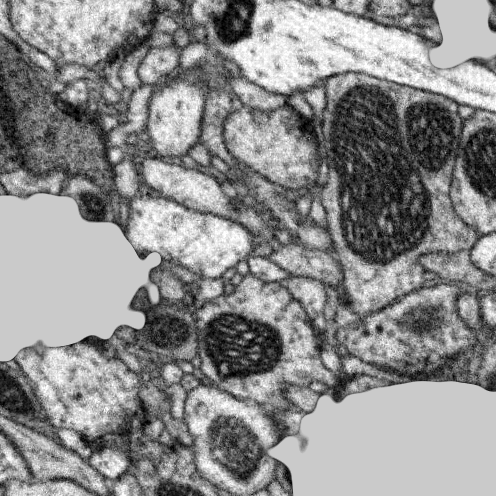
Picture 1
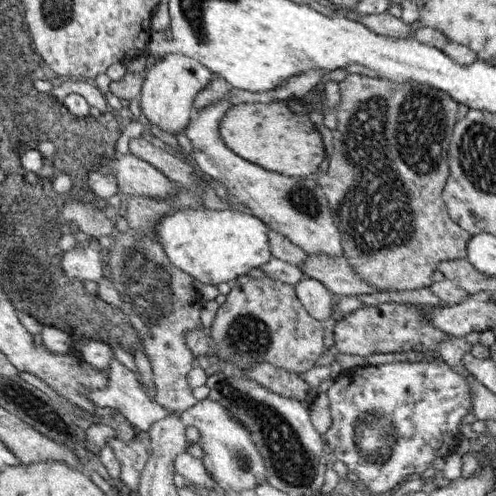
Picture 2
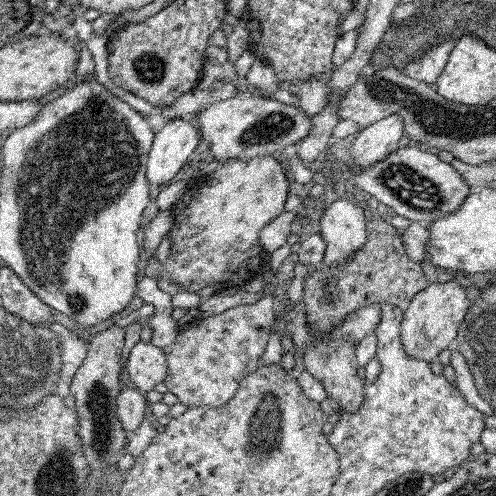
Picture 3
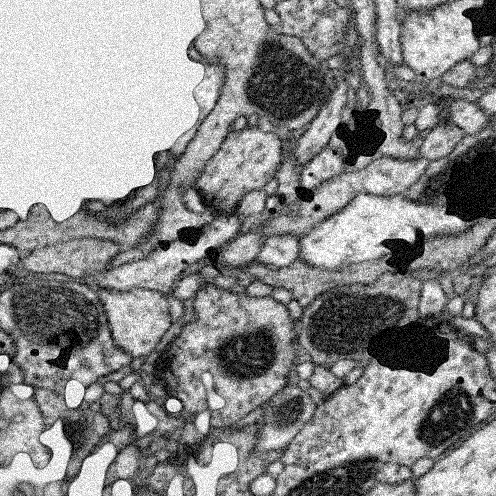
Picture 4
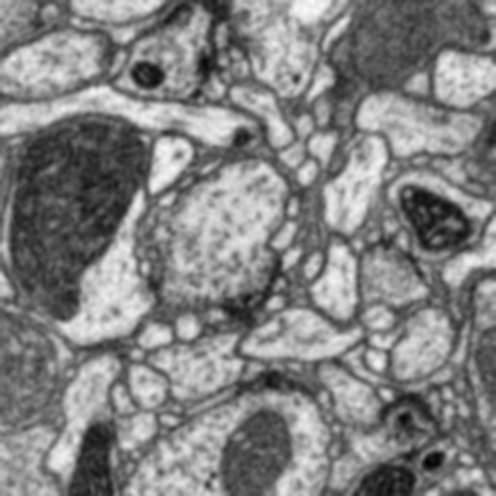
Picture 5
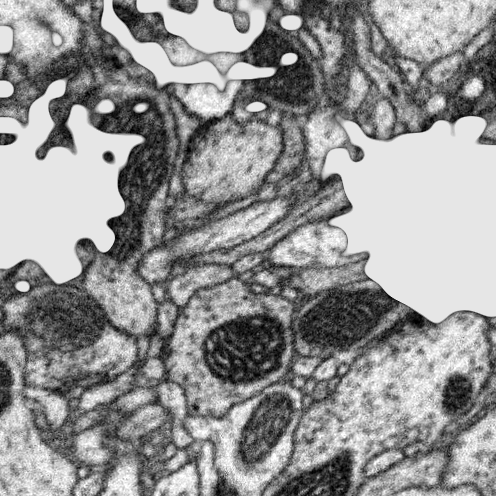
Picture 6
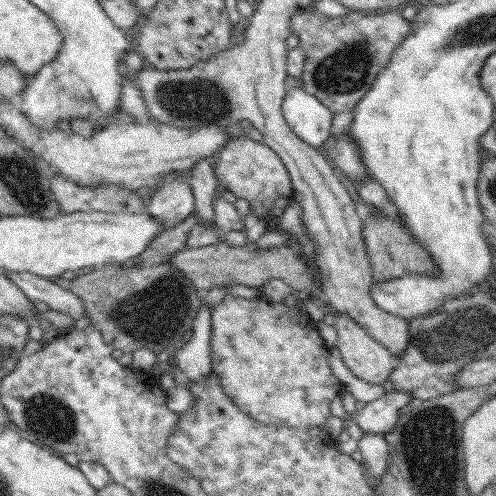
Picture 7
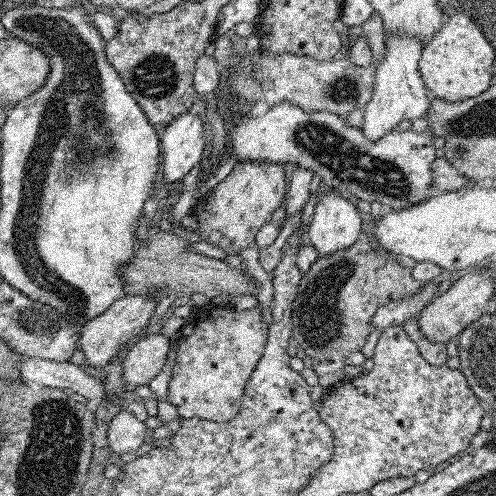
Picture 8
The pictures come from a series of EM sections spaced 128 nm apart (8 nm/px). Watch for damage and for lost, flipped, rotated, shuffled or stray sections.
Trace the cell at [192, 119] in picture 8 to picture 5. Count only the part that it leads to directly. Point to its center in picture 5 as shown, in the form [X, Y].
[171, 154]

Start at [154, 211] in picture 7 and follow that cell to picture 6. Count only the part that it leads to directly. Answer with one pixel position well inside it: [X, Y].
[330, 134]

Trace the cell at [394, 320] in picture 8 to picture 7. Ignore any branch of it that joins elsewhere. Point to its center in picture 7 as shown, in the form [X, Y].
[37, 288]

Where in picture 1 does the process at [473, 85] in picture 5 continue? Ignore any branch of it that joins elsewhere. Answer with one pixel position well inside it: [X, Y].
[84, 0]

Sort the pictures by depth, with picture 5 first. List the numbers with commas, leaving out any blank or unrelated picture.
5, 3, 8, 7, 4, 6, 1, 2

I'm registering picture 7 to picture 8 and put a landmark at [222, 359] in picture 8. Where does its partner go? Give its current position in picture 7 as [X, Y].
[280, 362]

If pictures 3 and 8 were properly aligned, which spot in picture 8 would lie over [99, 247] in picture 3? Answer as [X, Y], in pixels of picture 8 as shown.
[96, 256]

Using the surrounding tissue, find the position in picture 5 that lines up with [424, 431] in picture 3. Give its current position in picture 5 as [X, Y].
[417, 427]

